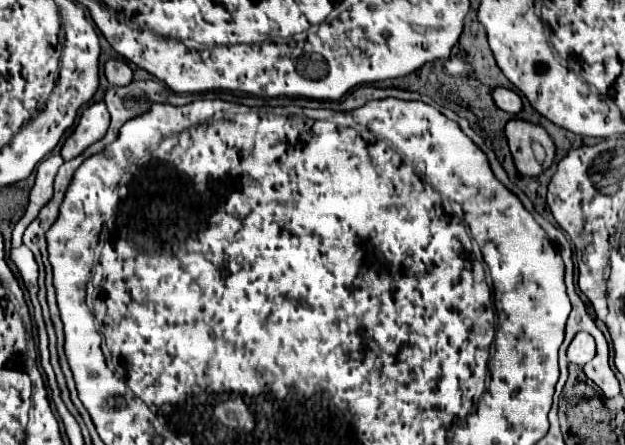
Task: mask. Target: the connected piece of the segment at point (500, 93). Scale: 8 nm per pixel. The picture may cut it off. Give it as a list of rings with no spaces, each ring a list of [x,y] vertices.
[[[497,87],[493,91],[493,99],[495,99],[495,105],[501,107],[503,111],[507,111],[507,113],[519,113],[519,111],[523,111],[521,97],[515,91],[511,91],[511,89]]]

